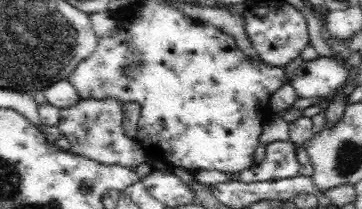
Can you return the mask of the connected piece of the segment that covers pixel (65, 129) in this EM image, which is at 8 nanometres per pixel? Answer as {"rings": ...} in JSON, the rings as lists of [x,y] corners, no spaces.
{"rings":[[[79,99],[76,103],[60,109],[55,126],[70,143],[71,152],[104,164],[118,163],[134,169],[137,165],[149,160],[138,139],[130,139],[123,134],[122,118],[121,105],[115,99],[104,99],[104,101]]]}

